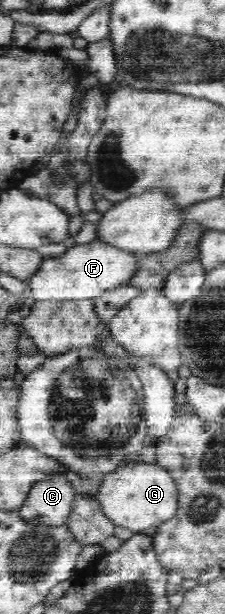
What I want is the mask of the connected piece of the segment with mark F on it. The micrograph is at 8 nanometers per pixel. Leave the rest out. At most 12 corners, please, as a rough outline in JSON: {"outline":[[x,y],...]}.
{"outline":[[95,240],[45,259],[35,300],[92,300],[129,284],[138,251]]}

